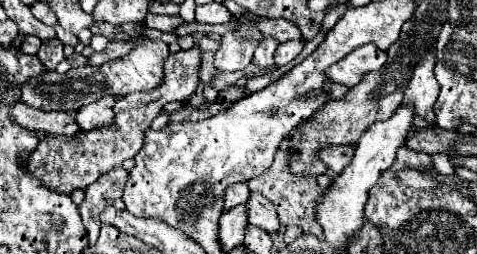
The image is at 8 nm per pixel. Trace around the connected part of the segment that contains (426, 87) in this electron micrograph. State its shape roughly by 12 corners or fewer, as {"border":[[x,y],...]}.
{"border":[[435,55],[417,63],[405,89],[403,105],[429,125],[439,83],[433,75]]}

